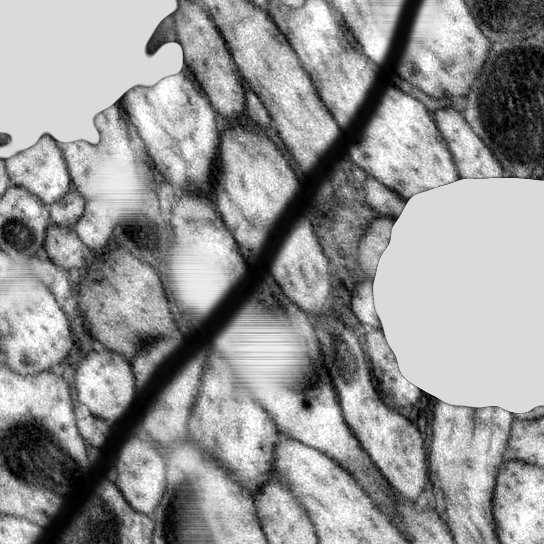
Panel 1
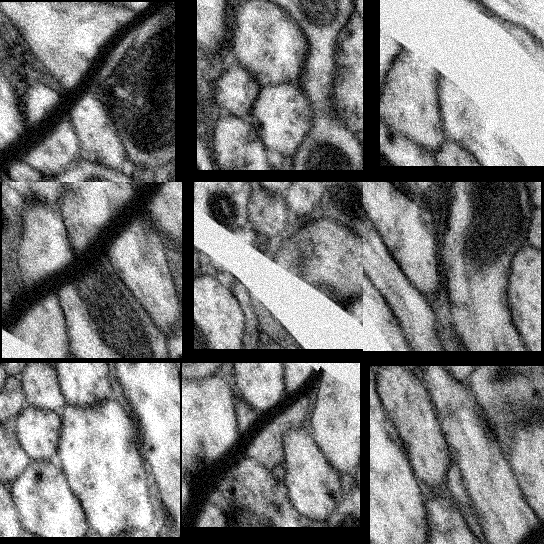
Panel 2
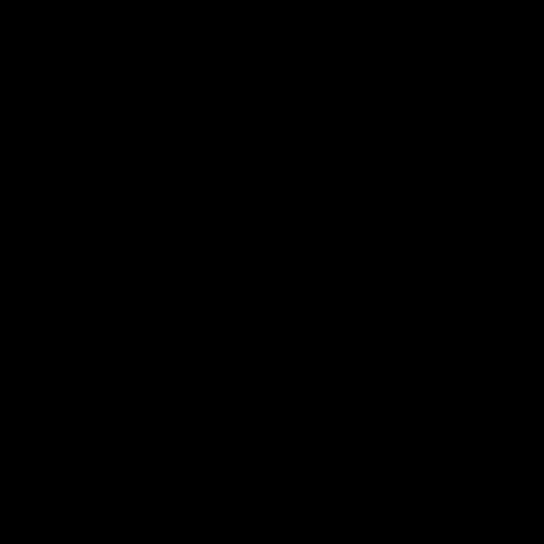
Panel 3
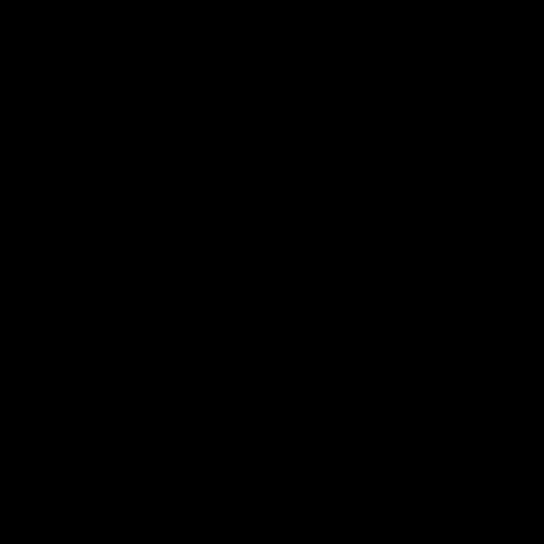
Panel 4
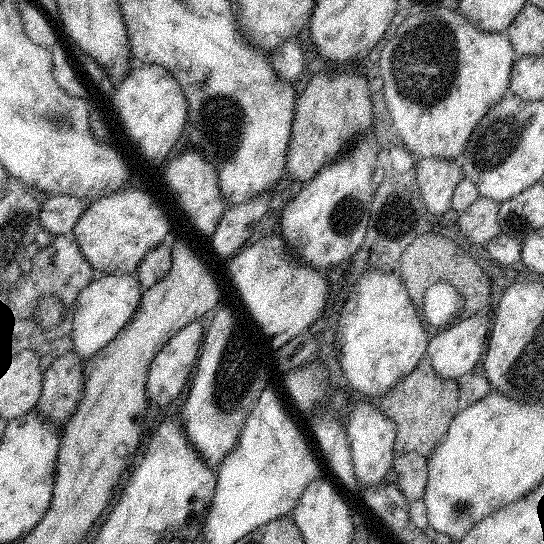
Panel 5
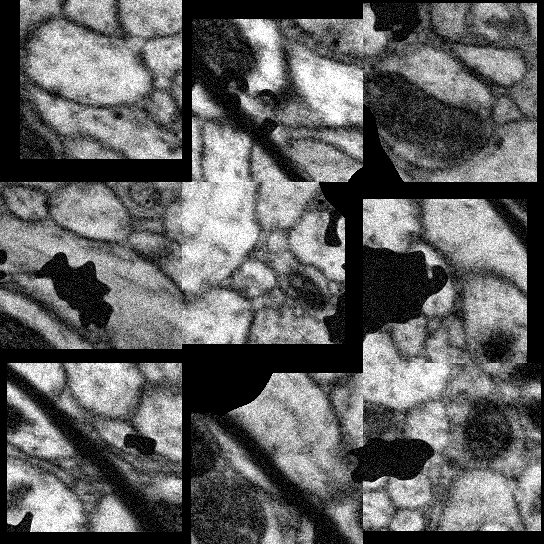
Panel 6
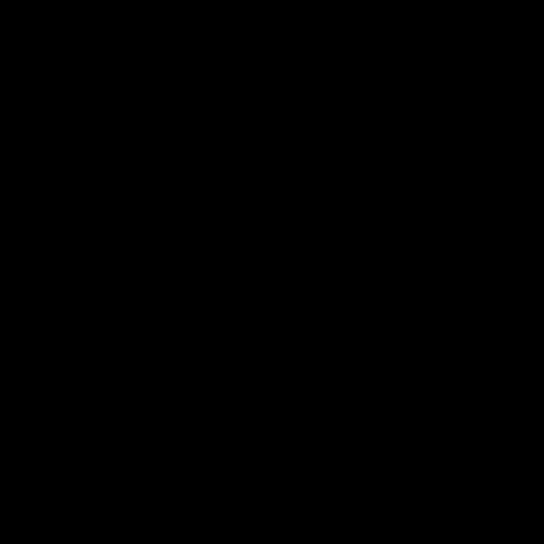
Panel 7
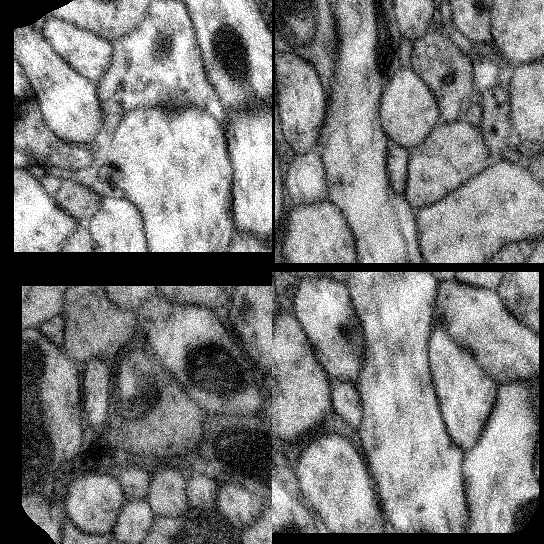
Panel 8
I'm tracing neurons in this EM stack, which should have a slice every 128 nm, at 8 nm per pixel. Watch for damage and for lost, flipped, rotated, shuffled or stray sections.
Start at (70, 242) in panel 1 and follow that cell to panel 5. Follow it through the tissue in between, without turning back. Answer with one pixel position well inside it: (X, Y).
(478, 223)

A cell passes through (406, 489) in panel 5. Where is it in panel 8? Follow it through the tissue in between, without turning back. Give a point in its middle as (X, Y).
(80, 202)

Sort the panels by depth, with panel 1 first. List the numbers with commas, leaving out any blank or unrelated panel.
1, 2, 5, 6, 8

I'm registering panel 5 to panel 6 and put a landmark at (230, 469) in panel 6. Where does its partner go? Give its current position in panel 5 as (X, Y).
(395, 12)

